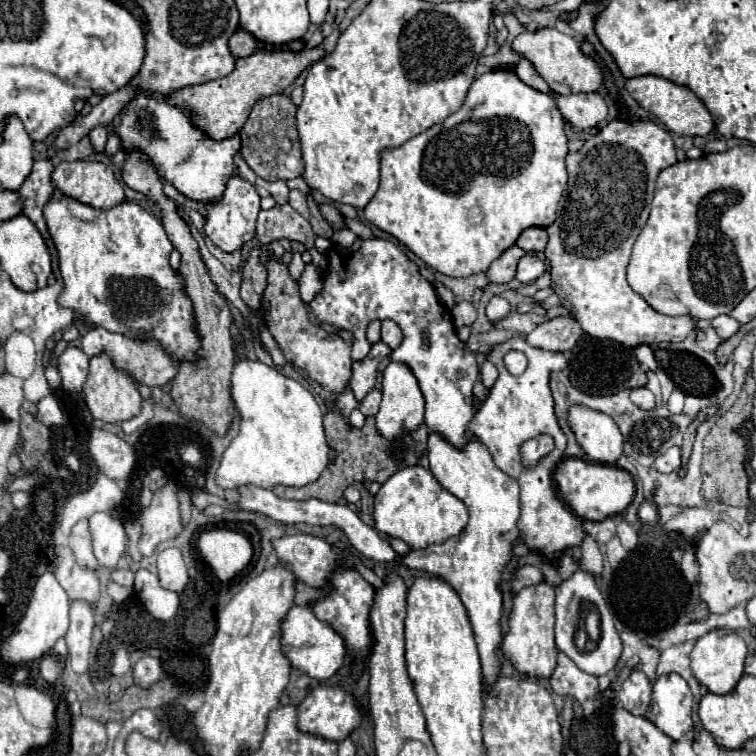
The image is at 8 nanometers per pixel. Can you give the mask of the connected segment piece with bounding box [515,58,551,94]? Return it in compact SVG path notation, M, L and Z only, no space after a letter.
M521 58L519 60L519 64L517 64L517 68L515 68L515 74L527 84L527 86L531 86L531 88L535 88L535 90L539 90L539 92L551 92L549 90L549 86L545 84L545 80L535 72L535 68L533 68L533 64L527 60L527 58Z

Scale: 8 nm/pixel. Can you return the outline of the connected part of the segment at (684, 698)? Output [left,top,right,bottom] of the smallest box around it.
[647,674,695,742]

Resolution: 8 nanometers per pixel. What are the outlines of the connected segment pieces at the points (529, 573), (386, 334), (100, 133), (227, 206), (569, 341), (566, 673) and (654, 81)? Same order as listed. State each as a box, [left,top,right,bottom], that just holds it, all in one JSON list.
[[513,565,543,590],[381,320,403,348],[89,126,107,152],[203,178,261,252],[527,316,583,352],[551,652,597,702],[625,76,715,136]]

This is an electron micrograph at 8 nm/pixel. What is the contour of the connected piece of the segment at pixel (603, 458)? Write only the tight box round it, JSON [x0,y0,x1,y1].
[567,404,623,464]

